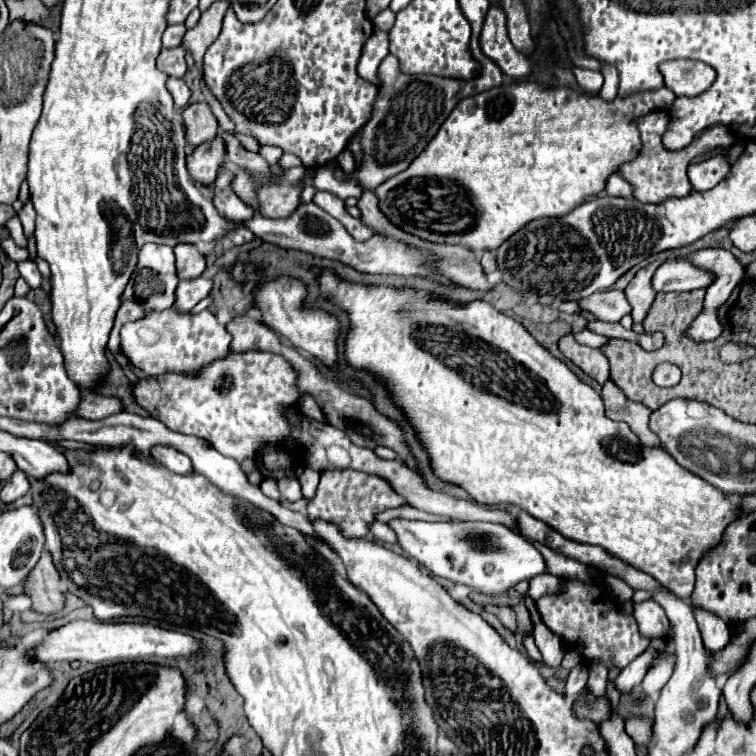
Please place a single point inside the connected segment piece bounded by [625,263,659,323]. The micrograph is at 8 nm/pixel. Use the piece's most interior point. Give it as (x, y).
(637, 291)

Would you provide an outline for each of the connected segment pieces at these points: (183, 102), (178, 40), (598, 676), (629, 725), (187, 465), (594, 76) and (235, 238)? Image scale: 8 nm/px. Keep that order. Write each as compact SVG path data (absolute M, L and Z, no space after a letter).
M169 77L167 89L169 89L169 93L171 93L173 99L175 99L175 107L179 107L179 109L187 107L189 97L191 97L191 91L189 91L189 87L185 85L183 79L173 79L173 77Z
M169 25L163 33L163 47L179 47L183 43L185 25Z
M591 665L589 667L587 687L597 697L607 695L607 671L605 671L605 667L601 667L601 665Z
M627 717L625 731L635 741L635 745L647 745L653 737L653 721L649 717Z
M157 445L157 449L151 449L149 453L151 453L151 457L155 461L165 465L173 473L189 473L193 469L189 457L185 457L177 449L171 449L171 447L165 447L165 445Z
M571 67L571 71L573 71L573 75L583 91L597 93L601 89L603 75L599 71L589 71L589 69L581 69L581 67Z
M241 227L241 229L233 231L233 233L229 233L229 239L235 243L235 247L239 247L239 245L243 245L243 243L253 241L253 239L255 239L255 235L253 235L251 231L247 231L245 227Z

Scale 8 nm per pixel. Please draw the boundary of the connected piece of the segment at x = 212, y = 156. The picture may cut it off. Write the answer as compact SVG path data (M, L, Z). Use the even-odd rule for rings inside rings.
M215 137L211 141L201 143L193 155L187 157L187 169L197 187L207 185L217 179L223 163L227 159L227 149L223 137Z

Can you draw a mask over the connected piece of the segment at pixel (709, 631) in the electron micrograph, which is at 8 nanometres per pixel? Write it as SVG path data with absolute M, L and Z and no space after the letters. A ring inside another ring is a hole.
M695 609L695 619L697 619L697 625L701 629L701 637L703 637L703 645L705 649L713 655L721 649L725 649L725 645L729 645L731 641L731 633L729 633L729 627L713 613L709 611L703 611L703 609Z

